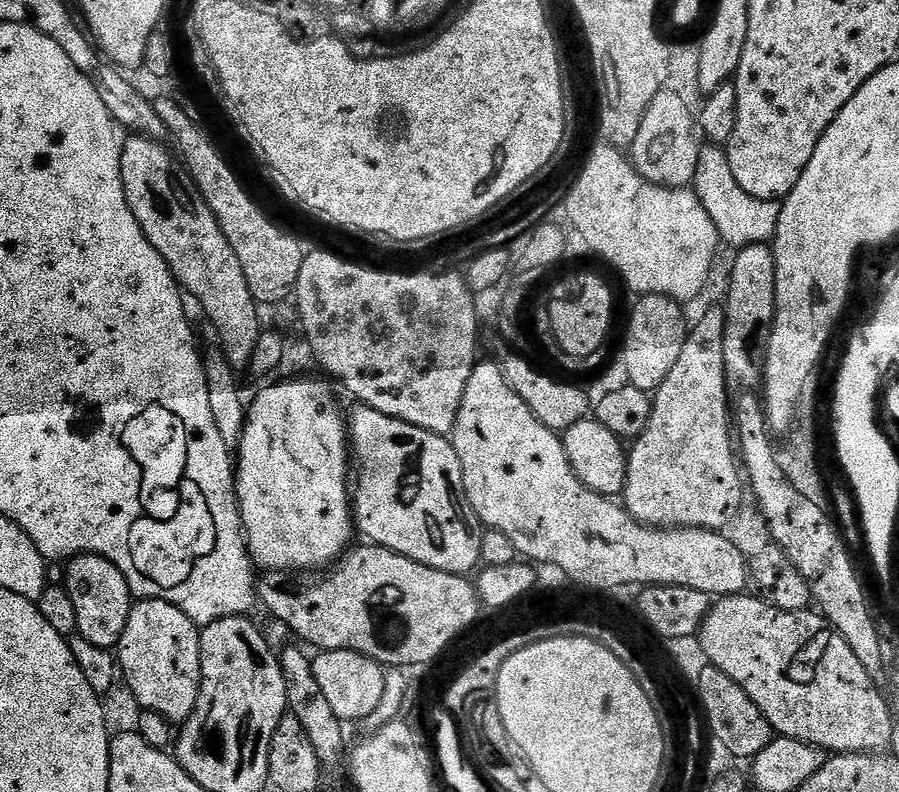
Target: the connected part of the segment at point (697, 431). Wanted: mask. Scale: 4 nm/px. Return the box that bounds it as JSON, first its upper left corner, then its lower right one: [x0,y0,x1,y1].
[622,308,746,530]

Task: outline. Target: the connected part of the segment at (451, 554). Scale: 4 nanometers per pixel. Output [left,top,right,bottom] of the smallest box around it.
[347,406,482,576]

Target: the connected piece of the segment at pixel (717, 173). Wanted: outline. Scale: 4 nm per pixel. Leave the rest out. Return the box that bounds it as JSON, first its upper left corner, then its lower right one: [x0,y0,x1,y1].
[691,142,780,250]

